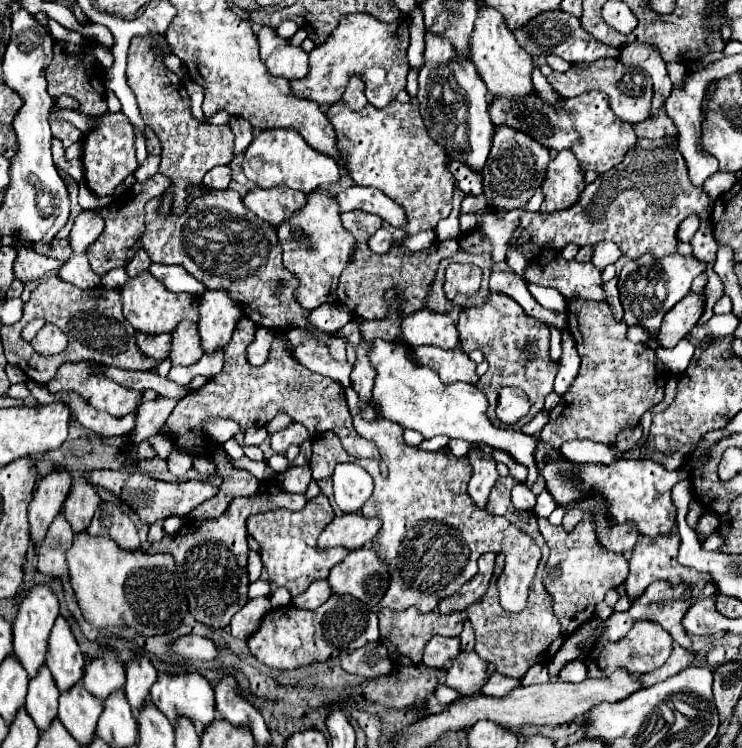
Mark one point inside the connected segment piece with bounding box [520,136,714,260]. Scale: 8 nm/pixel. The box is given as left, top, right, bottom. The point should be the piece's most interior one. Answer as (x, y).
(639, 205)

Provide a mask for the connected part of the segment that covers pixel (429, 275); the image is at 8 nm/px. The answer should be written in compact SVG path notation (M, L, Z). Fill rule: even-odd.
M350 210L342 214L342 226L356 238L354 246L354 256L350 258L350 264L344 268L338 284L338 300L348 306L348 310L354 316L360 316L364 320L378 320L386 316L388 304L384 300L384 290L396 288L400 296L400 306L402 306L402 316L408 316L416 310L422 310L426 306L426 296L430 292L430 286L434 284L434 276L438 270L438 264L444 258L452 258L458 252L458 242L456 240L434 240L430 248L412 252L408 248L392 248L388 254L374 254L368 248L368 236L372 236L380 226L382 218L360 212L360 210Z

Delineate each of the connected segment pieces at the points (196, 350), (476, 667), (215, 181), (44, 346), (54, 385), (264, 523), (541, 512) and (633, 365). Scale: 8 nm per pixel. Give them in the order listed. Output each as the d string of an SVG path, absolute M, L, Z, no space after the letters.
M184 320L178 324L178 328L172 332L172 364L174 366L190 366L196 364L204 356L200 336L198 336L198 324Z
M460 650L446 670L444 684L456 688L462 696L472 696L480 692L480 688L488 682L488 672L492 674L494 670L496 668L484 662L476 652Z
M216 166L210 172L206 172L202 184L208 186L208 188L214 188L214 190L226 190L230 180L232 180L230 166Z
M46 324L31 341L34 350L39 354L60 354L62 350L66 350L66 344L66 334L54 328L54 324Z
M78 362L78 364L60 364L56 376L46 384L50 392L62 392L62 390L76 390L80 392L90 406L94 406L96 410L104 410L110 412L116 418L122 418L126 414L130 414L138 404L142 394L130 388L124 388L120 384L114 384L114 380L106 378L102 372L98 372L98 366L92 366L90 362Z
M318 494L314 500L310 500L302 510L286 510L286 508L278 508L278 510L272 510L272 512L260 512L260 514L254 514L248 518L248 532L250 536L262 546L262 564L264 568L268 570L268 576L270 576L270 582L274 586L286 586L292 596L298 596L302 594L312 582L316 580L322 580L322 578L328 578L328 572L346 558L346 548L318 548L316 540L318 540L318 534L326 528L326 524L334 518L334 510L328 502L328 498L324 494Z
M544 488L544 490L540 492L540 496L538 496L536 506L534 506L534 514L548 518L554 508L556 508L556 502L554 502L554 498L550 498L550 492L546 492L546 488Z
M570 298L566 312L568 328L576 328L574 340L578 354L582 356L582 364L574 384L570 384L570 388L562 394L564 400L550 410L548 424L540 430L540 440L552 448L560 448L566 440L612 444L618 432L640 424L642 410L648 410L664 398L668 368L658 362L654 350L646 344L628 340L626 322L618 322L606 302Z

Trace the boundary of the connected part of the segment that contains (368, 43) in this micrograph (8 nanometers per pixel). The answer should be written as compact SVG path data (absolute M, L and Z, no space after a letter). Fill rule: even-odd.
M348 14L340 20L338 28L332 32L332 36L316 46L310 52L310 64L308 74L302 80L290 80L290 88L298 98L314 100L322 106L330 106L332 102L338 102L342 98L342 92L346 90L346 84L350 76L358 76L366 84L366 96L368 102L376 108L386 106L394 100L394 96L406 88L406 74L410 70L406 60L408 50L408 18L402 14L398 24L402 28L402 34L394 34L394 24L376 22L370 14Z

